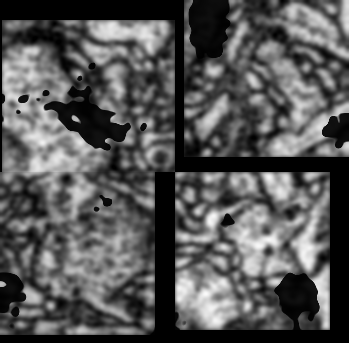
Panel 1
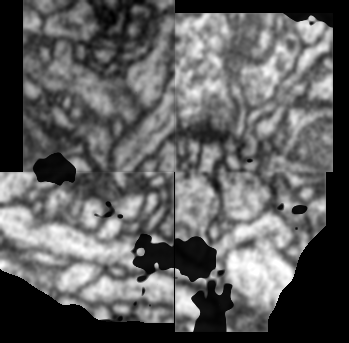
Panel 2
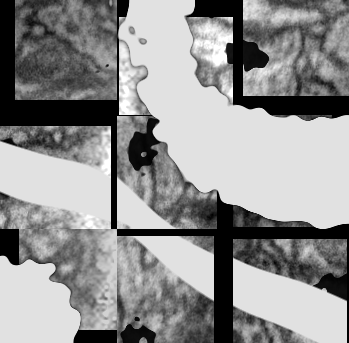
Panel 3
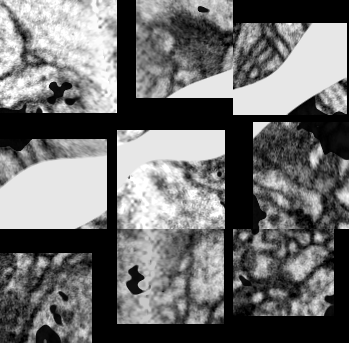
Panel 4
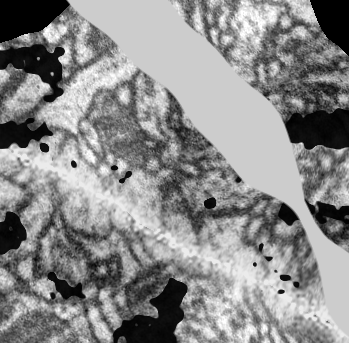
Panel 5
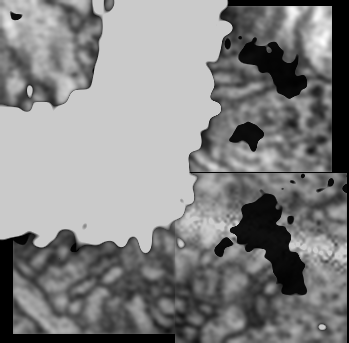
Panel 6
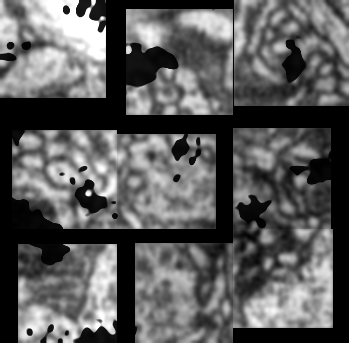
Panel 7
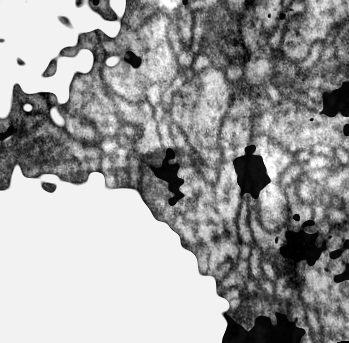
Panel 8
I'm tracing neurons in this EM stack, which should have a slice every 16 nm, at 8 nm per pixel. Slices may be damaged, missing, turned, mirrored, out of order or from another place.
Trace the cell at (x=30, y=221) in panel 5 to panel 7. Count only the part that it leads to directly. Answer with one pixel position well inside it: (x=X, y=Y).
(x=44, y=70)

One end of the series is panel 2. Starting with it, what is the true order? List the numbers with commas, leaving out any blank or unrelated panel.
2, 3, 8, 5, 1, 6, 4, 7

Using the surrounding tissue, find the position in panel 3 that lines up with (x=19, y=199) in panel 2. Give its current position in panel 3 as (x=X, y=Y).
(x=92, y=2)

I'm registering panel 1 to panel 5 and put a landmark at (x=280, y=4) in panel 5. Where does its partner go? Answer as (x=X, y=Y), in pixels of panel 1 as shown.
(x=301, y=130)

